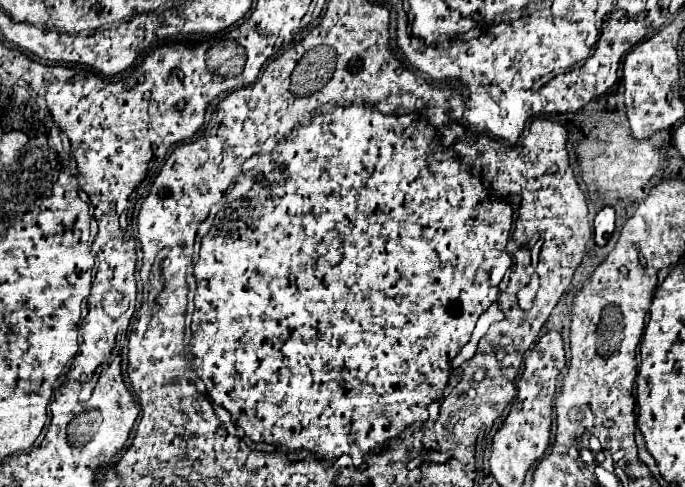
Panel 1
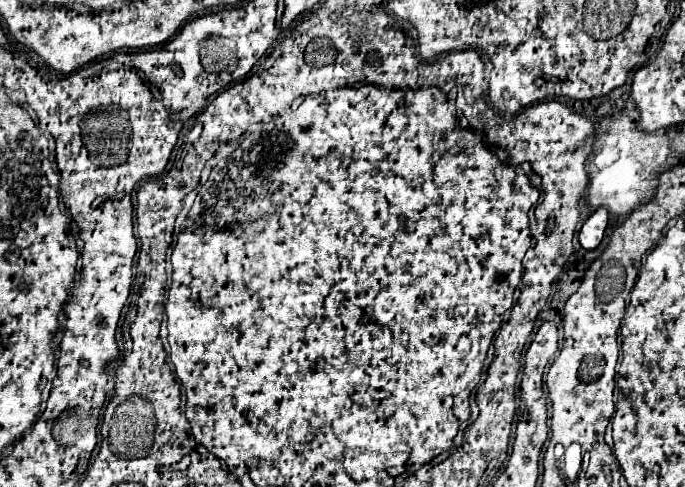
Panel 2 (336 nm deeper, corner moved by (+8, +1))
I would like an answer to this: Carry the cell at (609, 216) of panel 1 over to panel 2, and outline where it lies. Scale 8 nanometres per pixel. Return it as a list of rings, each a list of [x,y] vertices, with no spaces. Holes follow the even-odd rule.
[[[597,209],[581,227],[579,231],[579,243],[583,249],[595,249],[605,233],[607,227],[607,209]]]

